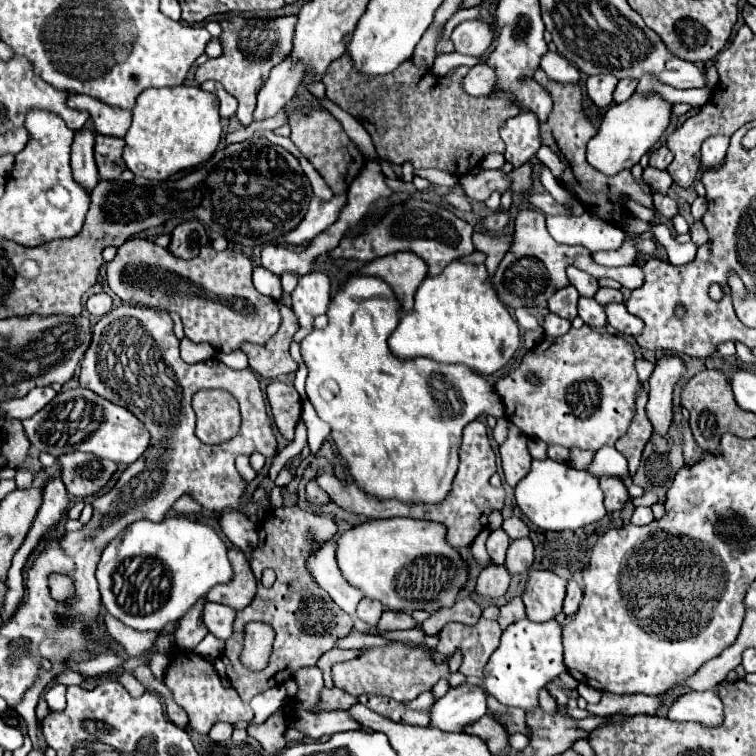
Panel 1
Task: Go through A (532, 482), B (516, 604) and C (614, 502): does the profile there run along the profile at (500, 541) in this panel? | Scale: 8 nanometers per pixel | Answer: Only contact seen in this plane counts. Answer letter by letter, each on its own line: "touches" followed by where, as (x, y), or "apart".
A: apart
B: apart
C: apart

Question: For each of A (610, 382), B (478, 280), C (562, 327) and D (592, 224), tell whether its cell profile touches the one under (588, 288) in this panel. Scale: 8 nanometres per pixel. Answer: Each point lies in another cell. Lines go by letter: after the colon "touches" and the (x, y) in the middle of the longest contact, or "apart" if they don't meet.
A: apart
B: apart
C: apart
D: apart

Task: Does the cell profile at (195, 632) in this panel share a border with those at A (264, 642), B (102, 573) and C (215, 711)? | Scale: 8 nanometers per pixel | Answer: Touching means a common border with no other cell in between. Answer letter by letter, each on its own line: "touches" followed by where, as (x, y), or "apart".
A: apart
B: touches (190, 609)
C: touches (183, 648)

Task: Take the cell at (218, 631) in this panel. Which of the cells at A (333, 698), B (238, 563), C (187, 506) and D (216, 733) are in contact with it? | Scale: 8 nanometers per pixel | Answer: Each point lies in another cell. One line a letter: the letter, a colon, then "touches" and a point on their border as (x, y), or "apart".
A: apart
B: touches (223, 604)
C: apart
D: apart

